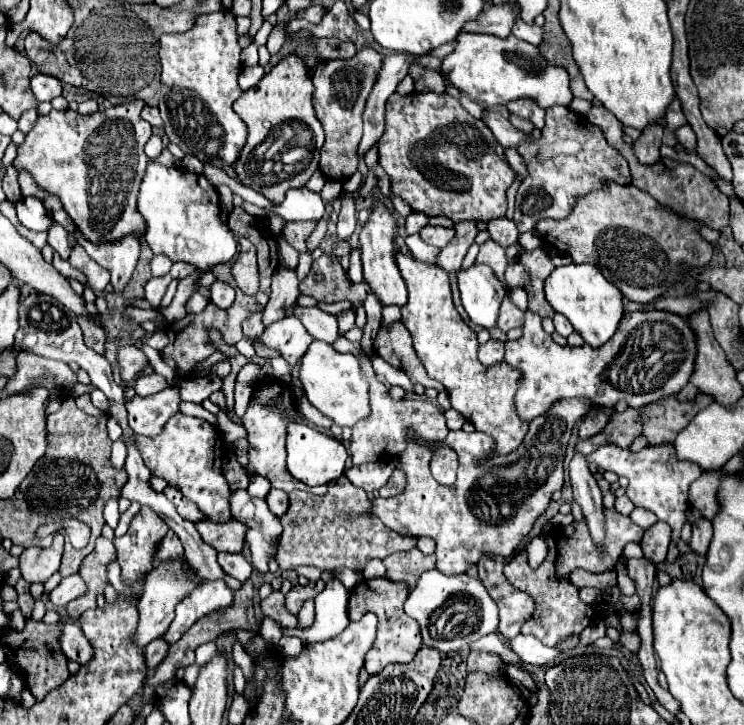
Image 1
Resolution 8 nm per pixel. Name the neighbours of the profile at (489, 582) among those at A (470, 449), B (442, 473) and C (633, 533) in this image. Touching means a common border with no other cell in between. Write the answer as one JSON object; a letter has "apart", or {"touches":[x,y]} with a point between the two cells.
{"A":{"touches":[493,556]},"B":"apart","C":{"touches":[516,587]}}

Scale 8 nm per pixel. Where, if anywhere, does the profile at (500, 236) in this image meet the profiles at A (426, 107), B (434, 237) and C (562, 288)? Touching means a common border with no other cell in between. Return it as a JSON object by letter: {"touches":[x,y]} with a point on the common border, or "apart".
{"A":{"touches":[494,218]},"B":"apart","C":"apart"}

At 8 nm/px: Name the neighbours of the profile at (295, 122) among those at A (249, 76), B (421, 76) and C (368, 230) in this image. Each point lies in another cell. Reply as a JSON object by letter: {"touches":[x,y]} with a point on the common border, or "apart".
{"A":{"touches":[256,84]},"B":"apart","C":"apart"}

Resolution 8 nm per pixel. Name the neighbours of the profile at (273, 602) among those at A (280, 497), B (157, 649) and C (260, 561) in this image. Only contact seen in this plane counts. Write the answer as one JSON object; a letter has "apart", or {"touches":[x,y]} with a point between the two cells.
{"A":"apart","B":"apart","C":"apart"}

